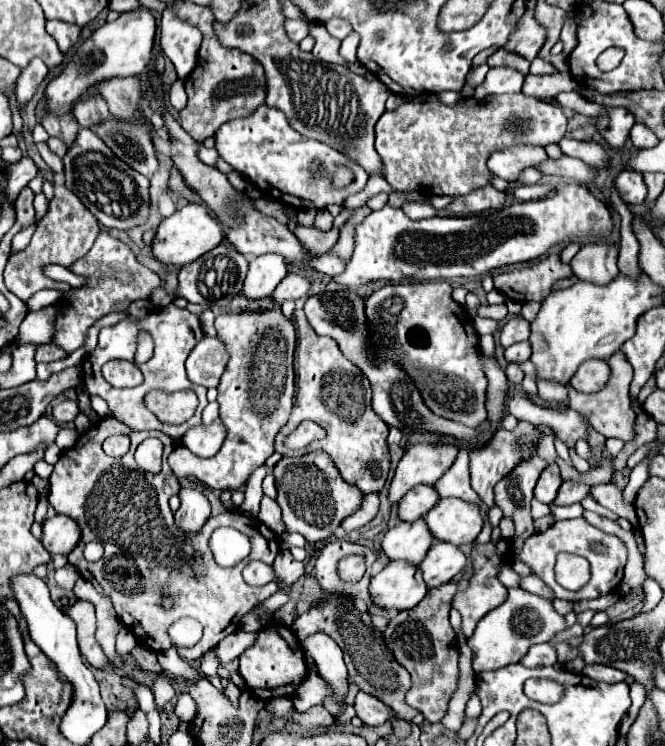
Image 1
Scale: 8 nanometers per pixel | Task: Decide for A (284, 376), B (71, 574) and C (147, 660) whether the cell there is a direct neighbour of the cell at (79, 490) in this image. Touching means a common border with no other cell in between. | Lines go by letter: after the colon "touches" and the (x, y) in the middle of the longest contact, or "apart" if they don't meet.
A: touches (172, 470)
B: touches (76, 567)
C: touches (148, 648)

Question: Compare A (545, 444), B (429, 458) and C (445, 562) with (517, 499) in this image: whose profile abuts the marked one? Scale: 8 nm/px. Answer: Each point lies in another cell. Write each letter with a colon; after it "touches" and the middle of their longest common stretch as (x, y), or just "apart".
A: touches (542, 457)
B: apart
C: apart

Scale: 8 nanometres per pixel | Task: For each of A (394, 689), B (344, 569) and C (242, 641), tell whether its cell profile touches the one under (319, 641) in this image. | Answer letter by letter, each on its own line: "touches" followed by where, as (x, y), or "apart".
A: touches (339, 648)
B: apart
C: apart

